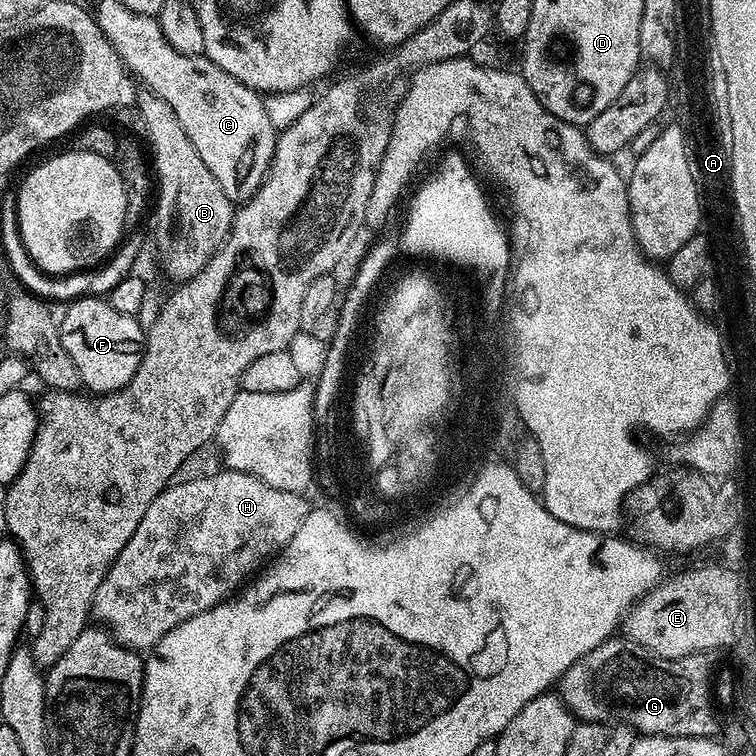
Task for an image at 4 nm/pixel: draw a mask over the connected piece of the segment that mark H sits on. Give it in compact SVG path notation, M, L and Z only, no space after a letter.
M223 471L216 472L213 476L200 476L197 480L184 480L181 484L176 484L177 482L169 483L164 492L158 494L158 498L154 498L154 502L150 502L150 506L146 506L146 512L142 514L142 520L138 522L138 528L130 534L126 546L122 546L118 558L109 566L108 572L104 576L104 581L100 583L92 599L90 616L97 625L103 626L108 635L116 643L121 644L122 647L133 650L141 650L140 648L155 649L157 642L166 634L170 634L170 630L174 630L174 626L178 626L198 614L208 612L216 604L221 604L222 601L229 599L265 561L275 557L277 553L288 545L290 538L294 538L298 526L302 526L302 522L308 517L310 505L303 500L305 497L301 493L278 490L274 486L270 486L245 472Z

